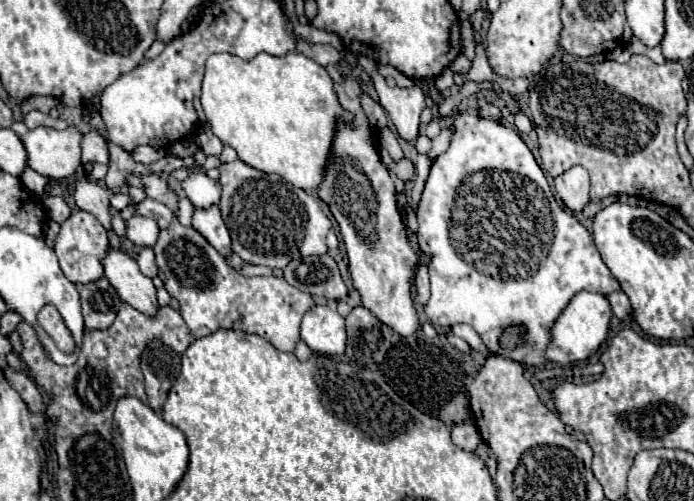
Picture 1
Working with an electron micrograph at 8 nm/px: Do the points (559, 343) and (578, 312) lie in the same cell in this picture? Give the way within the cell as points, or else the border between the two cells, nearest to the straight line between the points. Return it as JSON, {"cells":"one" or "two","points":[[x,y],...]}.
{"cells":"one","points":[[573,337]]}

